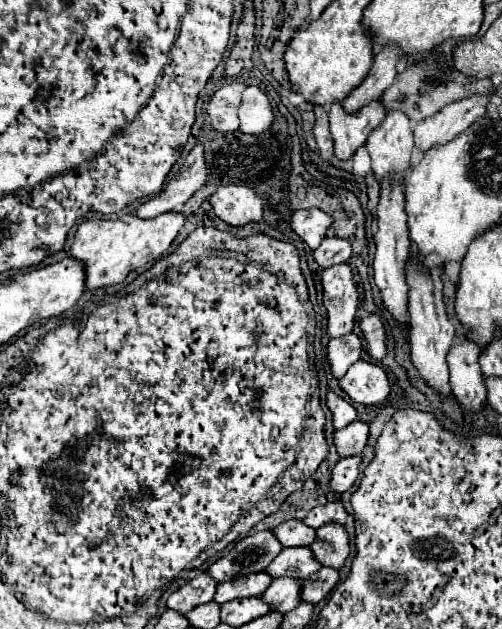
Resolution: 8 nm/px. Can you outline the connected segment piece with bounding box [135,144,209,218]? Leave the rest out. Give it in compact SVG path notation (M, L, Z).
M197 144L181 164L179 174L173 180L169 180L157 196L141 204L135 214L139 218L153 218L157 214L171 212L173 208L185 204L199 188L203 188L207 182L207 176L209 174L205 164L205 148Z

